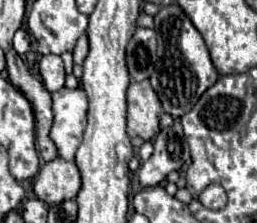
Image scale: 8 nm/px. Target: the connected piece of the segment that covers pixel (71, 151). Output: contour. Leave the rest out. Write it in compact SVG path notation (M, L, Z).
M59 89L53 97L53 125L49 131L59 157L73 161L87 123L87 97L83 89Z

